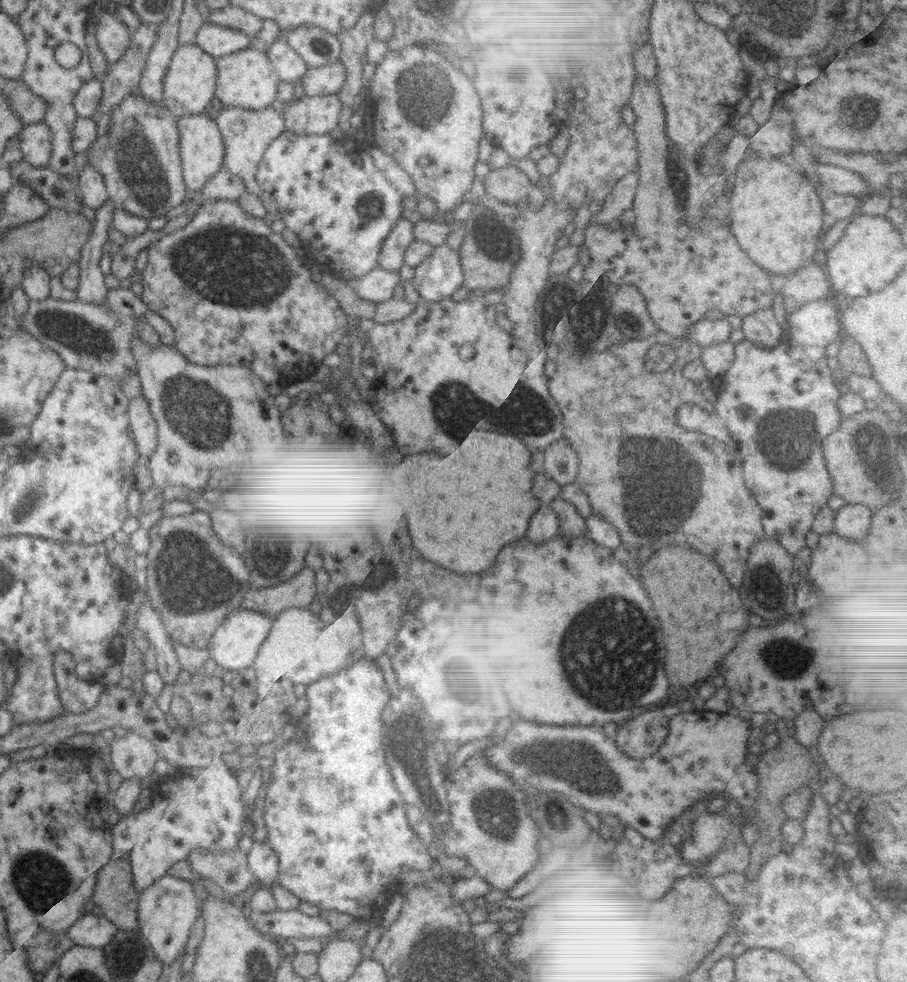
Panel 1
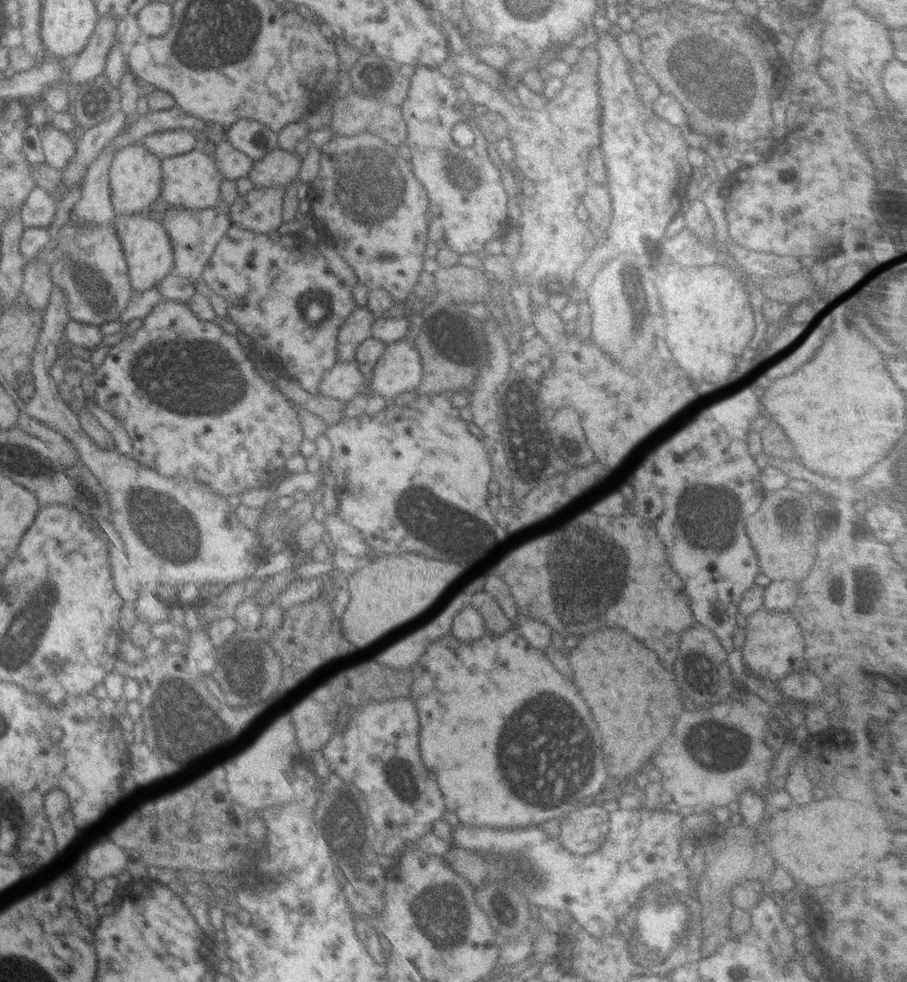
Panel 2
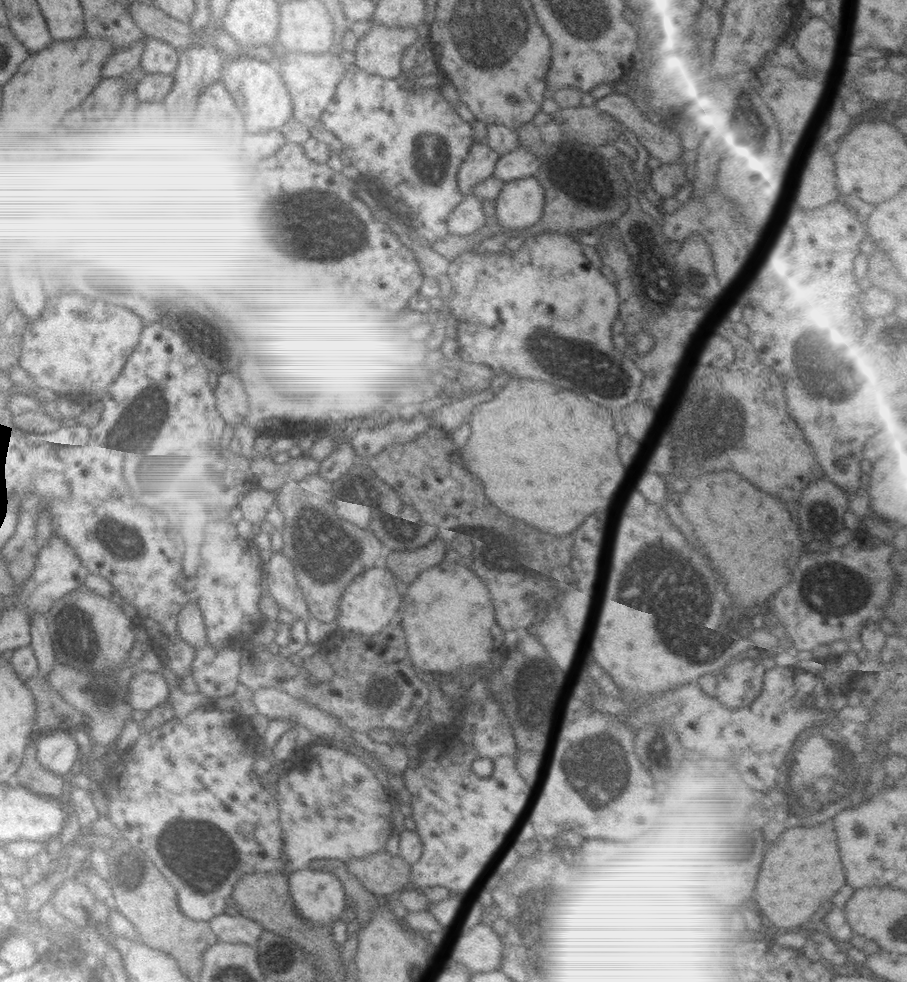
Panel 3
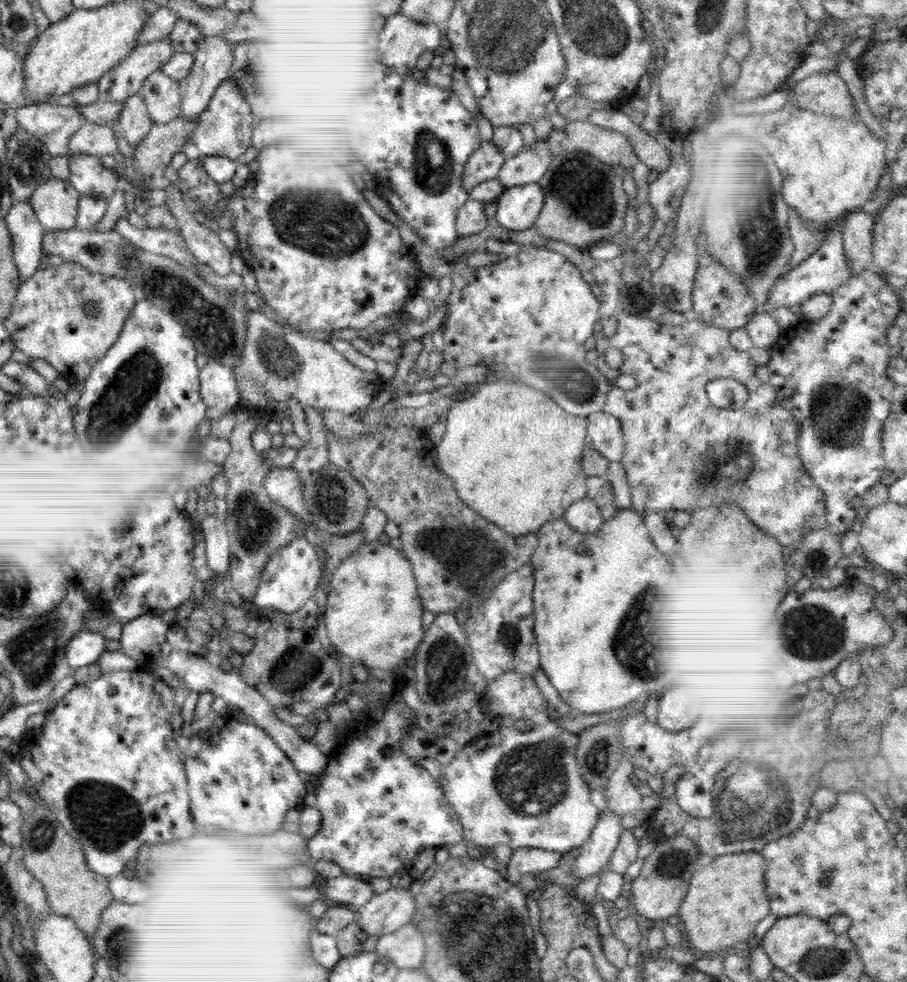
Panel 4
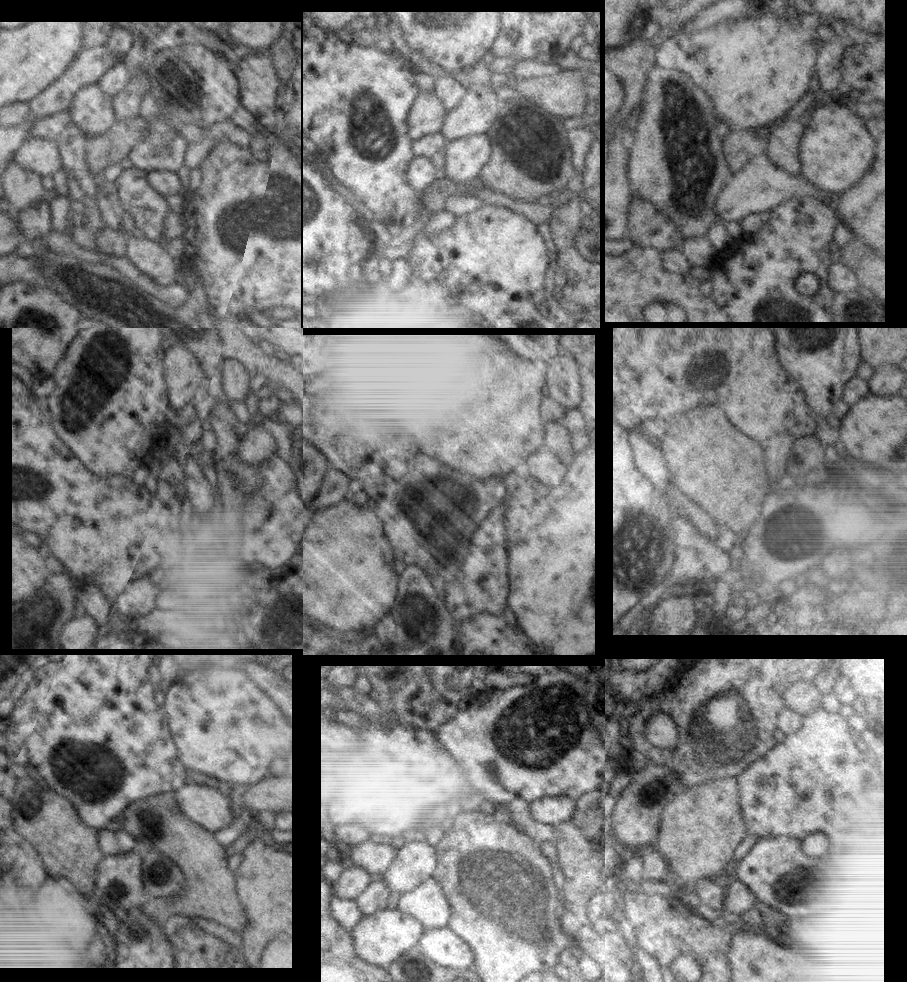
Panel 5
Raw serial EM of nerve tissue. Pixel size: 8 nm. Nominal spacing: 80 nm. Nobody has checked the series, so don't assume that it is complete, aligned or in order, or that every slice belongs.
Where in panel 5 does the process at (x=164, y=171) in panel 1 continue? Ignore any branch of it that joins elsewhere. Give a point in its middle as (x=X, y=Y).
(x=163, y=148)

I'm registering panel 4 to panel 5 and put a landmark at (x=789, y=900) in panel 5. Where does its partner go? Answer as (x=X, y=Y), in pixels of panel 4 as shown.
(x=811, y=974)

